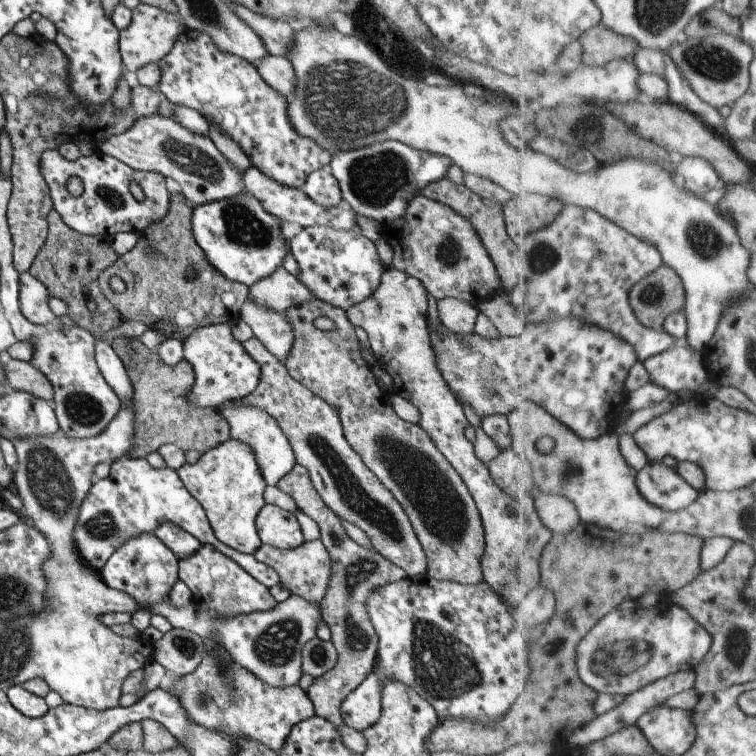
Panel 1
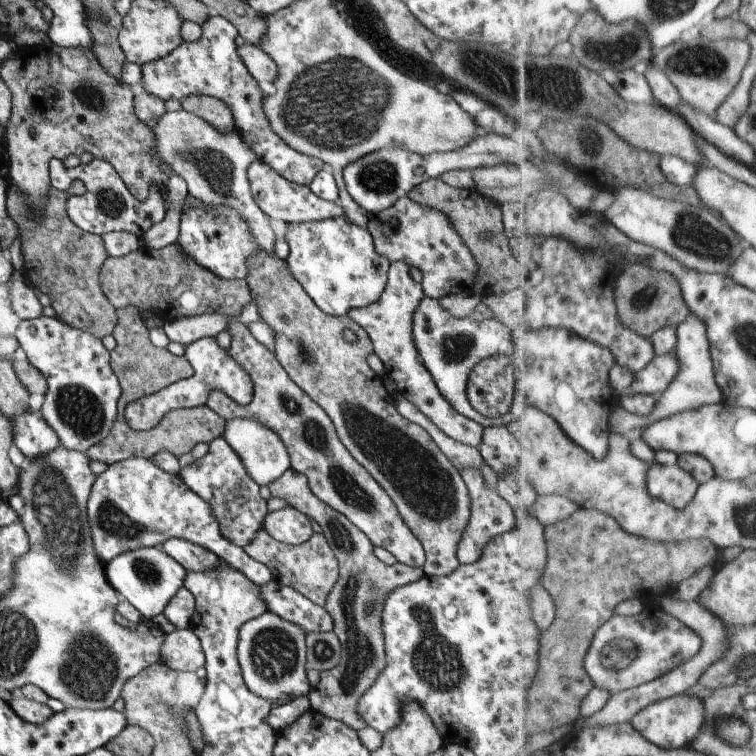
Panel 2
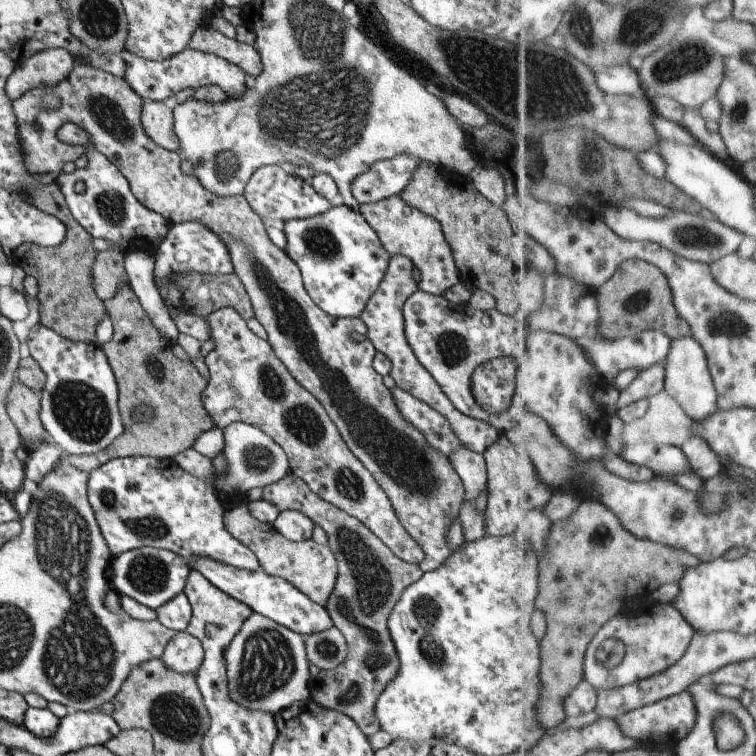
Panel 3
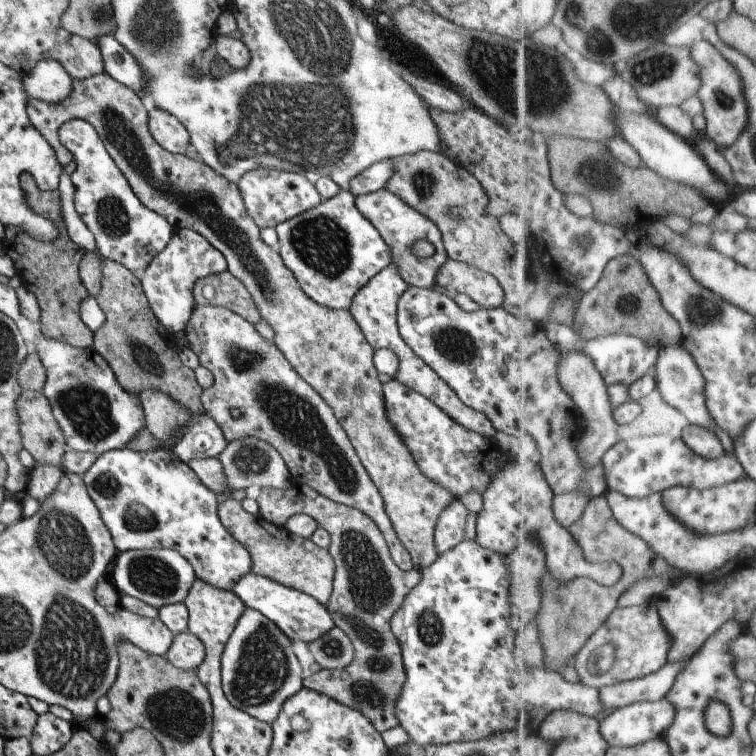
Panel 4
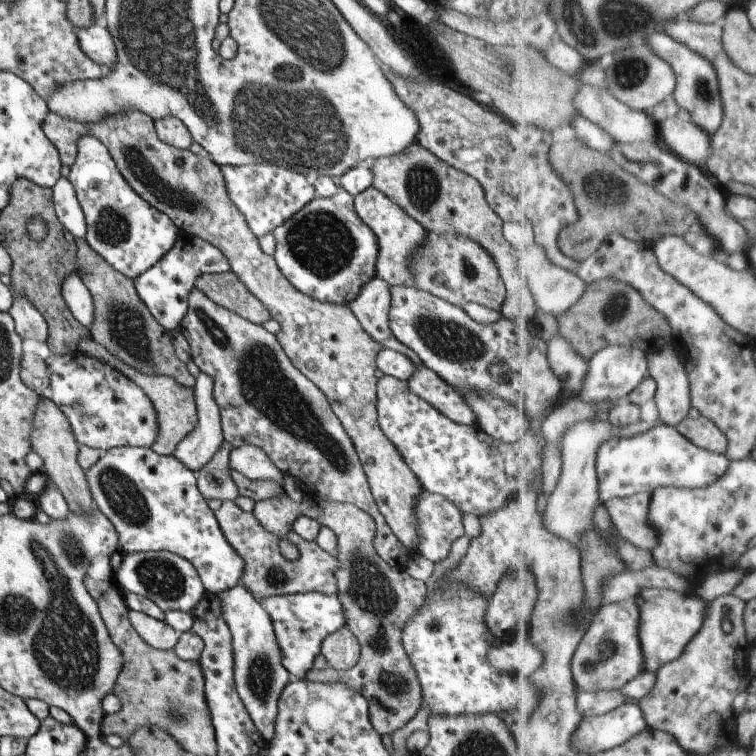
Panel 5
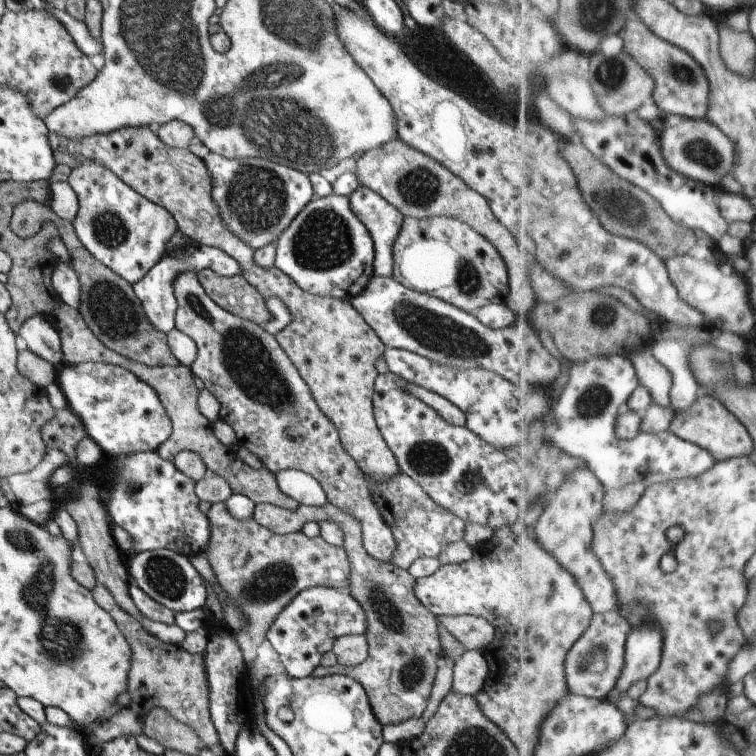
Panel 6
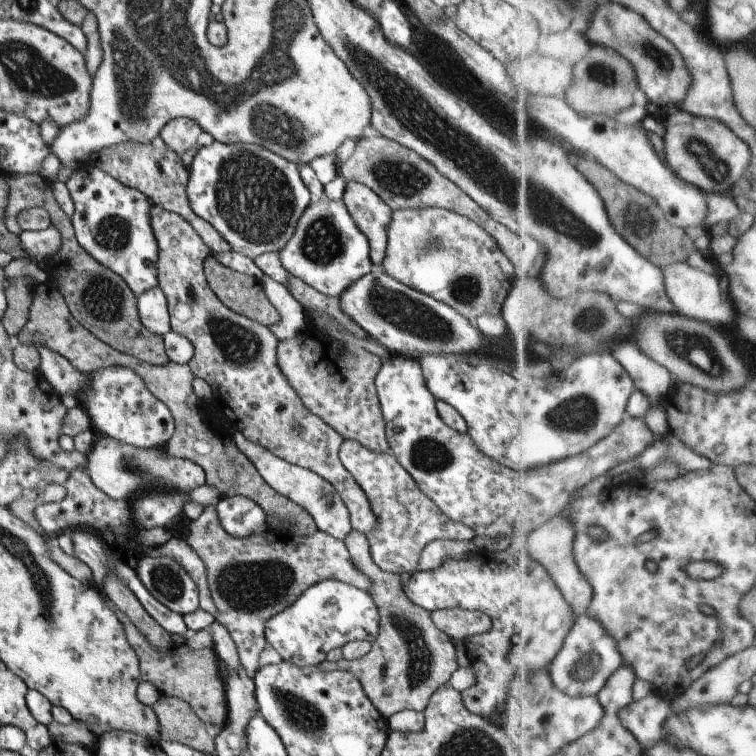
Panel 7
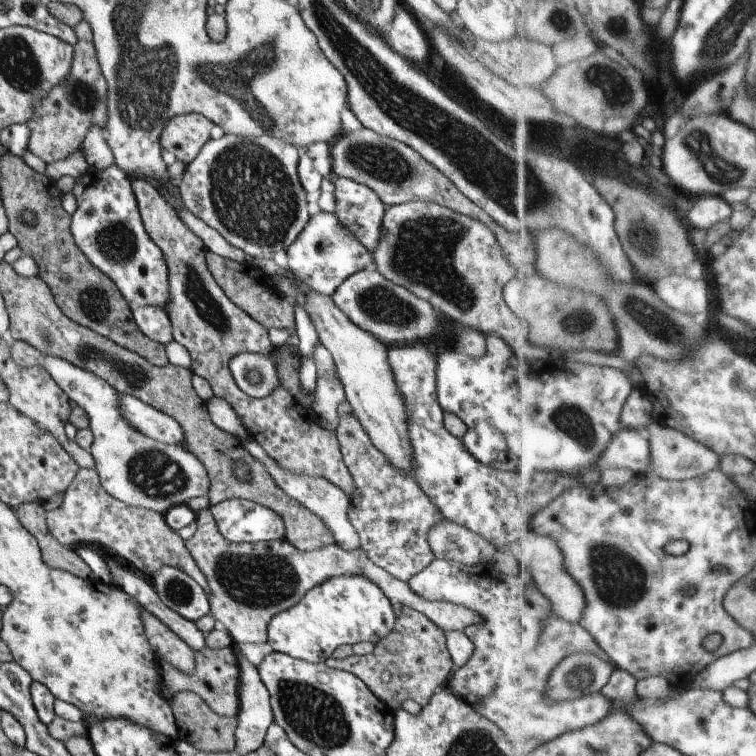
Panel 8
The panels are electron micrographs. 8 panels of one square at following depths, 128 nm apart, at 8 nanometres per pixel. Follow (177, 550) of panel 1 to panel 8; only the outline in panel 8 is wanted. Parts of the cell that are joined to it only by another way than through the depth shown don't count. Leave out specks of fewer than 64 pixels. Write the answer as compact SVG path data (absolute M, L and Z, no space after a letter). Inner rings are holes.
M341 575L315 584L295 606L272 616L266 628L266 640L275 652L285 653L313 664L323 663L326 658L332 656L336 648L351 647L367 641L376 643L391 632L395 621L396 616L391 609L389 599L375 583L368 581L363 575Z

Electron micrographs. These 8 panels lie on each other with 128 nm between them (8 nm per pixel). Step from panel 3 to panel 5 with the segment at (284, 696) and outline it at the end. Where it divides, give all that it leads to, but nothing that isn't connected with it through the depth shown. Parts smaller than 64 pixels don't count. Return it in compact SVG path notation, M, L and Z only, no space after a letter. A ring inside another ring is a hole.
M240 584L215 594L221 602L221 614L231 636L231 656L233 656L233 688L241 700L245 711L259 734L268 742L273 736L273 720L281 690L291 680L281 664L281 650L275 642L275 634L260 604Z

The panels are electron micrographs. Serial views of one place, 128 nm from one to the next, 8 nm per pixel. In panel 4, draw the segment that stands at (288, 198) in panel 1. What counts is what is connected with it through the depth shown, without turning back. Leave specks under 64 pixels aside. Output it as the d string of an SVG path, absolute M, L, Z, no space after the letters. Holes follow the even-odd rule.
M259 168L242 174L234 184L244 207L259 228L275 226L288 218L317 206L322 200L314 184L303 174Z

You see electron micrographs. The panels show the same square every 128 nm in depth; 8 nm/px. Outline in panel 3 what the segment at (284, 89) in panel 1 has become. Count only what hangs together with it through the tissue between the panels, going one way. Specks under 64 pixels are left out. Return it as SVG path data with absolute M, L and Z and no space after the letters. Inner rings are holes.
M209 24L201 26L187 41L187 48L211 53L238 66L245 74L256 77L261 70L258 52L251 45L221 35Z

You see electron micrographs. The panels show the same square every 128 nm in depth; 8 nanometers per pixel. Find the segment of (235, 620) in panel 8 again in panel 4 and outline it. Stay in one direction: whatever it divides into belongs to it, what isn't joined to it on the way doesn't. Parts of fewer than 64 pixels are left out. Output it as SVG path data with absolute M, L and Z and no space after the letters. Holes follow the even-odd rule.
M226 498L216 506L216 509L218 519L229 536L249 553L251 573L308 594L321 604L327 604L334 575L334 560L328 549L318 547L311 539L304 539L287 532L285 527L267 522L259 514L252 515L245 512L240 502L235 499Z

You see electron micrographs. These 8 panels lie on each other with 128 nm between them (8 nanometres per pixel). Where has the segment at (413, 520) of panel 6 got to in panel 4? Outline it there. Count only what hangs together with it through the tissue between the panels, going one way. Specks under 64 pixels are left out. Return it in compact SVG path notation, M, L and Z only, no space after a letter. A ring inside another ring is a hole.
M451 499L437 515L433 529L433 548L437 556L451 550L462 541L468 512L459 499Z

